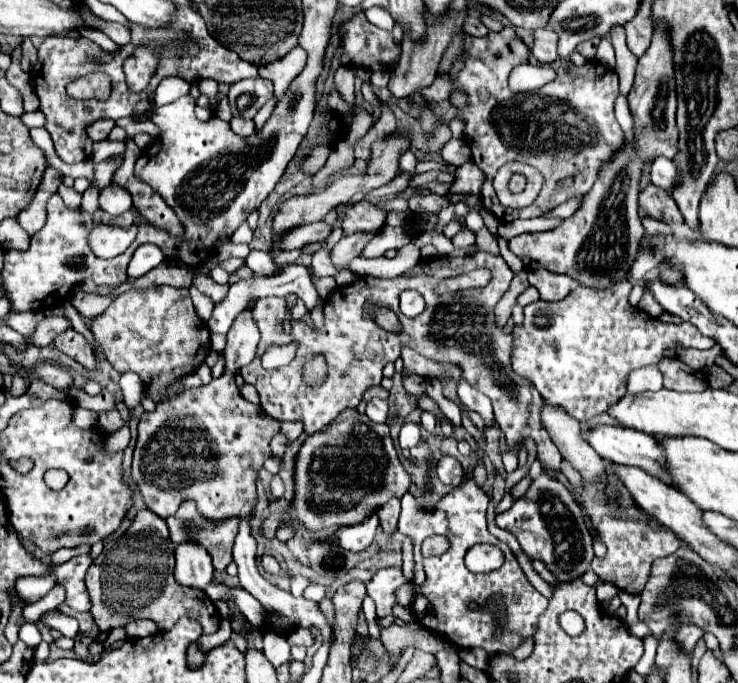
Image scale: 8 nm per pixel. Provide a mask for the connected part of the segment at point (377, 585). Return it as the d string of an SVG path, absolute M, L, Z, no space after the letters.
M391 569L391 579L371 579L367 583L369 587L369 597L375 601L377 605L377 617L383 619L387 615L391 615L393 607L397 605L397 597L395 597L395 585L393 579L403 579L403 585L407 583L407 577L401 575L401 571Z

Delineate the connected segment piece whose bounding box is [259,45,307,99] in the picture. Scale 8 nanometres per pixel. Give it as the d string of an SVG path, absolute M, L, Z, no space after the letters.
M297 45L283 59L269 63L265 67L259 67L259 75L263 79L269 79L275 85L275 95L277 95L277 99L281 99L283 93L287 91L289 83L303 71L305 61L307 61L307 53Z

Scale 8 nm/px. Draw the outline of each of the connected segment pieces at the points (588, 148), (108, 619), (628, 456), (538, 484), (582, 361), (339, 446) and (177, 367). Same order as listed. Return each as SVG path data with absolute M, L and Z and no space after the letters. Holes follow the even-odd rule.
M505 27L501 33L489 33L487 37L465 35L465 57L455 61L449 75L439 75L435 83L421 91L425 101L435 103L435 113L441 123L449 123L453 117L461 115L465 119L465 141L473 147L473 163L485 173L485 183L481 187L481 203L489 209L501 223L511 223L515 219L531 219L549 213L559 207L571 195L587 193L599 173L603 163L611 161L615 151L623 147L623 131L615 119L613 107L619 95L619 79L613 69L587 61L577 67L569 59L557 57L553 67L557 79L537 91L537 97L549 99L531 99L515 95L507 81L515 65L535 63L529 47L513 33L511 27ZM453 89L463 89L467 99L467 109L455 113L447 107L447 101ZM535 105L541 105L541 111ZM549 105L549 111L543 107ZM507 161L523 161L537 167L543 175L543 187L537 199L523 209L507 209L499 203L493 191L493 177L501 165ZM567 177L573 177L573 187L563 189L559 183Z
M149 509L137 513L135 521L123 537L107 537L103 541L103 553L93 561L85 575L87 593L93 605L91 615L103 633L115 627L123 627L135 619L151 619L161 631L167 631L179 617L191 617L199 621L205 635L211 635L219 629L221 621L213 601L203 591L183 587L175 581L173 549L175 545L169 539L165 521Z
M599 425L589 431L589 445L605 461L633 465L655 475L655 479L663 479L663 447L659 447L653 435L625 427Z
M541 473L537 479L531 481L525 495L521 495L511 509L497 515L497 525L509 533L513 533L523 547L523 551L531 559L539 559L545 567L561 581L579 579L589 567L595 557L591 545L591 533L585 527L581 507L569 493L569 489Z
M617 283L611 289L589 289L589 287L577 287L573 293L569 293L565 299L547 303L547 301L535 301L523 309L523 323L513 327L513 351L511 351L511 369L527 379L545 399L545 403L551 403L553 407L563 407L567 415L571 415L577 421L591 419L599 413L605 413L607 407L615 405L625 395L625 383L629 371L653 365L663 359L663 351L671 349L675 351L675 345L681 343L685 349L711 349L715 341L707 339L697 331L691 323L681 325L669 325L661 323L659 319L649 317L645 311L629 305L627 297L631 291L631 283Z
M347 409L339 415L339 419L335 419L335 423L327 425L323 431L317 431L315 435L309 435L307 441L303 443L297 457L297 469L295 469L297 495L287 513L297 517L311 531L337 529L343 525L361 523L389 499L393 497L401 499L407 489L409 489L409 475L397 459L397 451L389 435L389 425L371 423L367 415L361 415L355 409Z
M155 287L147 291L129 289L123 295L119 295L103 315L93 319L91 329L93 329L93 337L101 343L107 361L119 373L125 371L137 373L145 385L145 397L153 399L155 403L165 401L167 387L177 383L181 377L195 373L195 369L205 361L205 357L211 351L209 327L195 313L195 307L189 297L189 289L175 289L175 287Z

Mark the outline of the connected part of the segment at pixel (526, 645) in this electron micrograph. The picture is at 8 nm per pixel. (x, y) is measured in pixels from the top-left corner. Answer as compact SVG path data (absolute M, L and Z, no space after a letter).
M525 639L523 645L519 645L517 651L511 651L507 655L511 655L513 659L527 659L531 653L533 653L533 639Z

